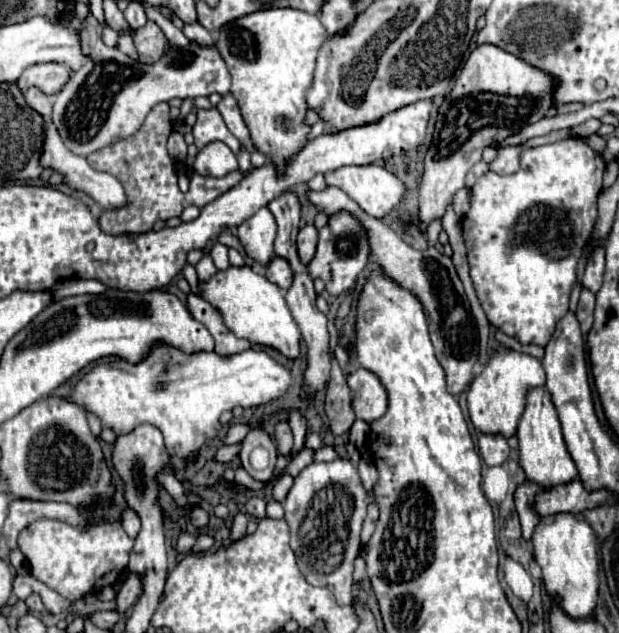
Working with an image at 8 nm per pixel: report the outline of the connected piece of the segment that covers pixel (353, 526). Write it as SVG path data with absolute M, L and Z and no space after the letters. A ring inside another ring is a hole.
M337 457L331 463L311 463L293 481L285 499L285 521L291 531L291 549L327 587L339 605L351 605L353 563L359 551L359 533L367 515L367 491L349 459ZM293 503L299 503L293 511Z

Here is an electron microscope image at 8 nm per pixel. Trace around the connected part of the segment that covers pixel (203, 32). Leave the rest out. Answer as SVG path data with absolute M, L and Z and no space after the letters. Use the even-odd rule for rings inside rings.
M195 23L195 25L185 25L185 27L183 27L183 33L185 33L189 39L197 41L199 45L209 47L209 45L213 43L213 35L211 35L203 25L199 25L199 23Z

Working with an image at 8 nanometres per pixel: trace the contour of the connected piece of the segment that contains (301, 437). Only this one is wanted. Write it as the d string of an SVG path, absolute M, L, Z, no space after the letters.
M299 411L289 415L289 425L293 429L293 451L291 457L295 457L301 449L303 449L303 441L305 441L305 419Z

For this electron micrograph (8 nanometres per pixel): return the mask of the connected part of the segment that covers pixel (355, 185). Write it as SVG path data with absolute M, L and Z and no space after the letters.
M349 165L349 167L341 167L335 173L327 173L325 175L325 181L327 181L327 185L333 185L333 187L343 189L353 201L359 203L359 207L367 215L371 215L375 219L383 219L391 211L399 209L399 205L403 203L405 191L407 191L407 187L403 185L401 179L397 179L393 173L389 173L387 169L377 167L377 165L363 165L363 167Z

